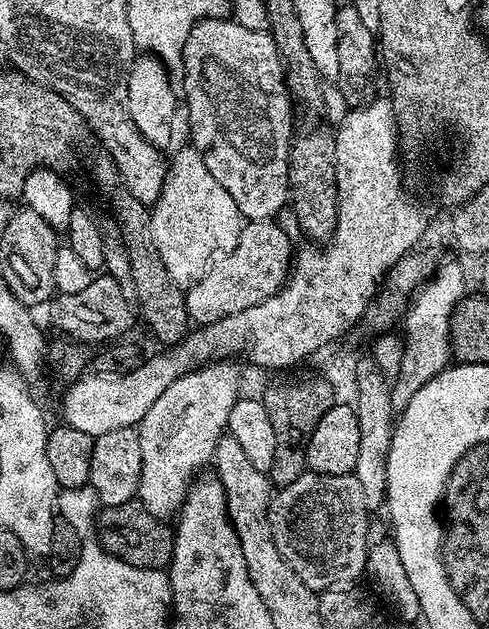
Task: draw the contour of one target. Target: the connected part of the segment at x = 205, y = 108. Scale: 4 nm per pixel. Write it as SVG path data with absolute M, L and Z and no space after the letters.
M208 17L197 21L186 39L182 80L182 97L188 100L188 129L192 132L190 145L202 155L206 171L230 191L230 199L234 199L241 218L275 218L290 201L288 152L292 150L294 136L294 98L284 81L284 61L271 32L250 31L250 27L242 27L235 19Z

